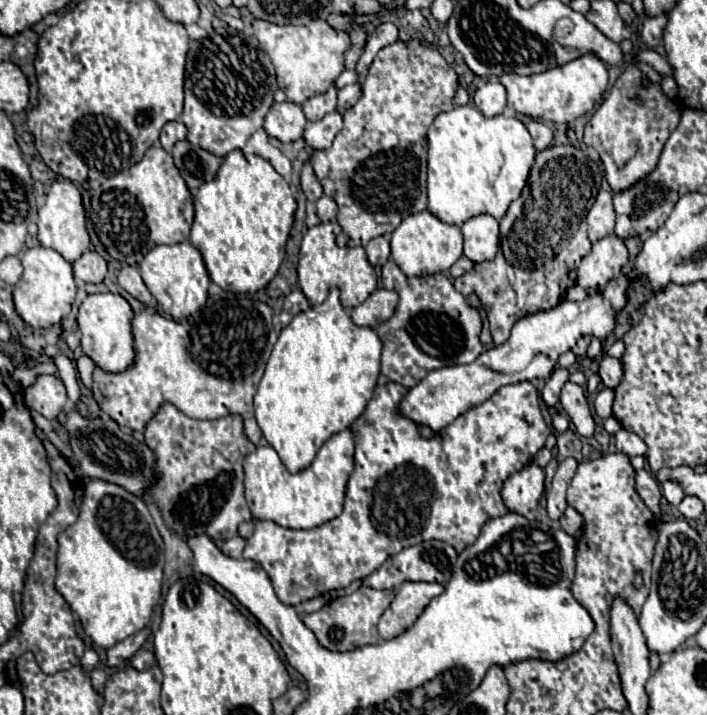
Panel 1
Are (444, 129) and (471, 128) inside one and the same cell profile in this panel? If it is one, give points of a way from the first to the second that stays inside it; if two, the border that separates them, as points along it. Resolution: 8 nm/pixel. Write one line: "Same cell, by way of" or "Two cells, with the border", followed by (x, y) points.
Same cell, by way of (464, 126)

